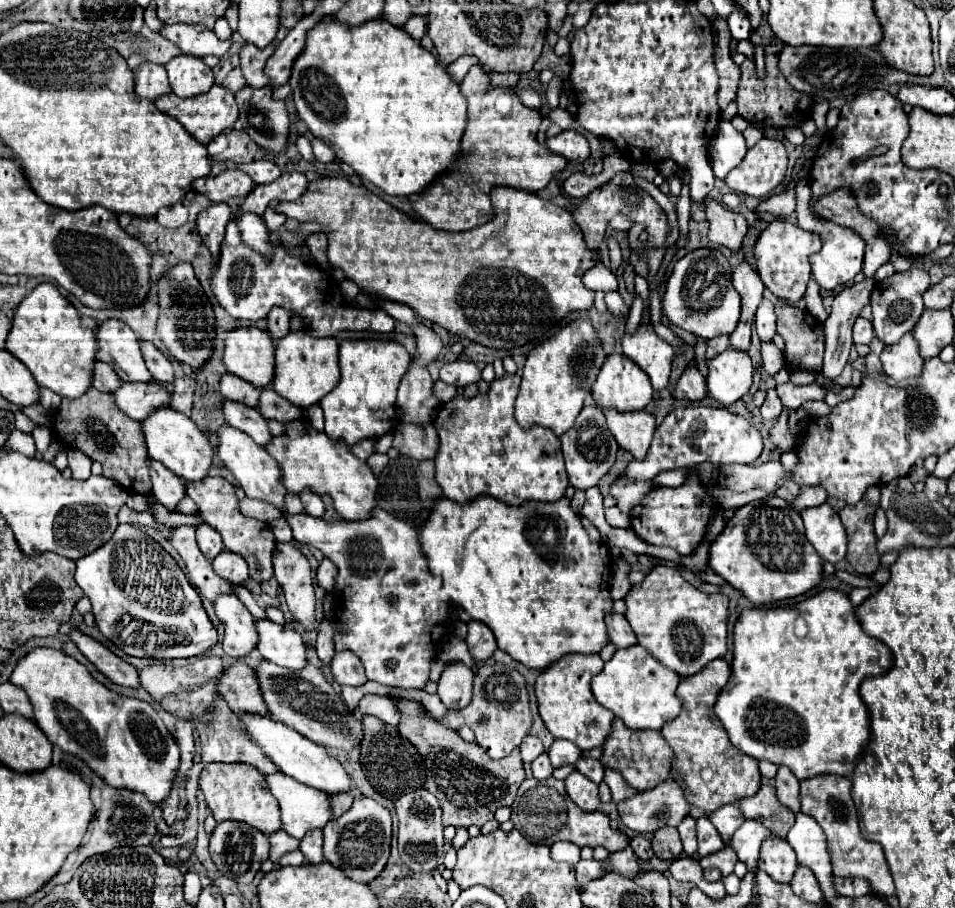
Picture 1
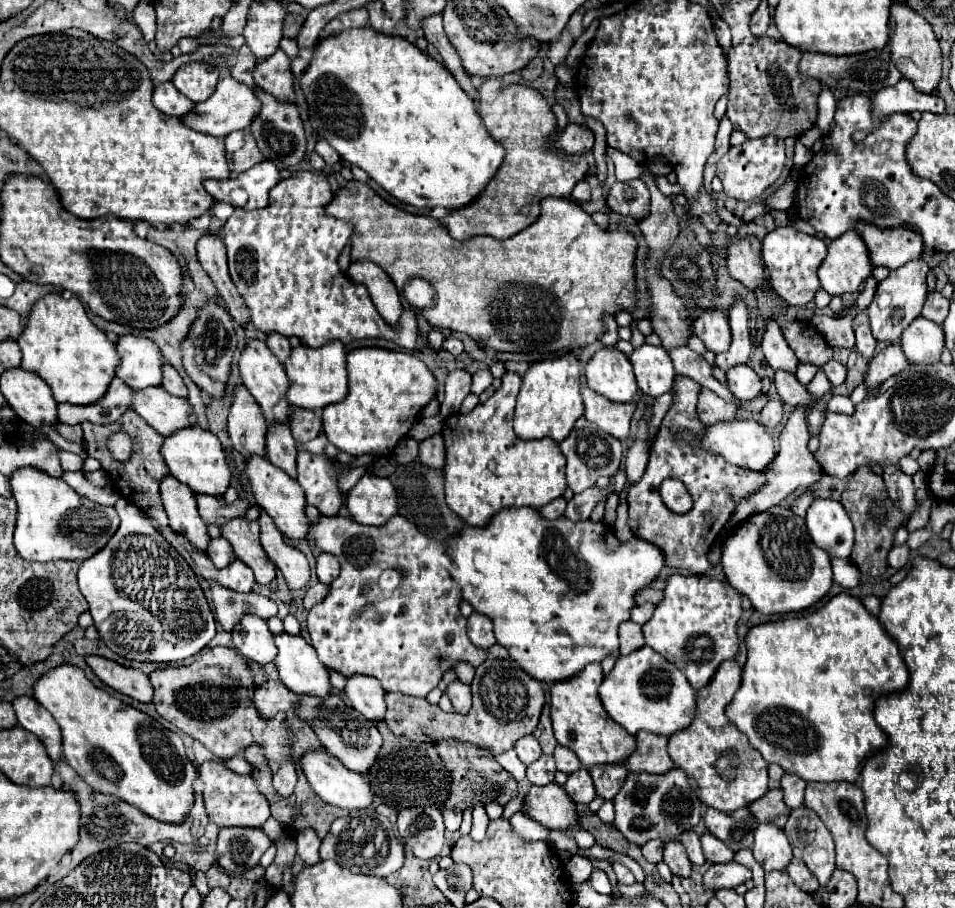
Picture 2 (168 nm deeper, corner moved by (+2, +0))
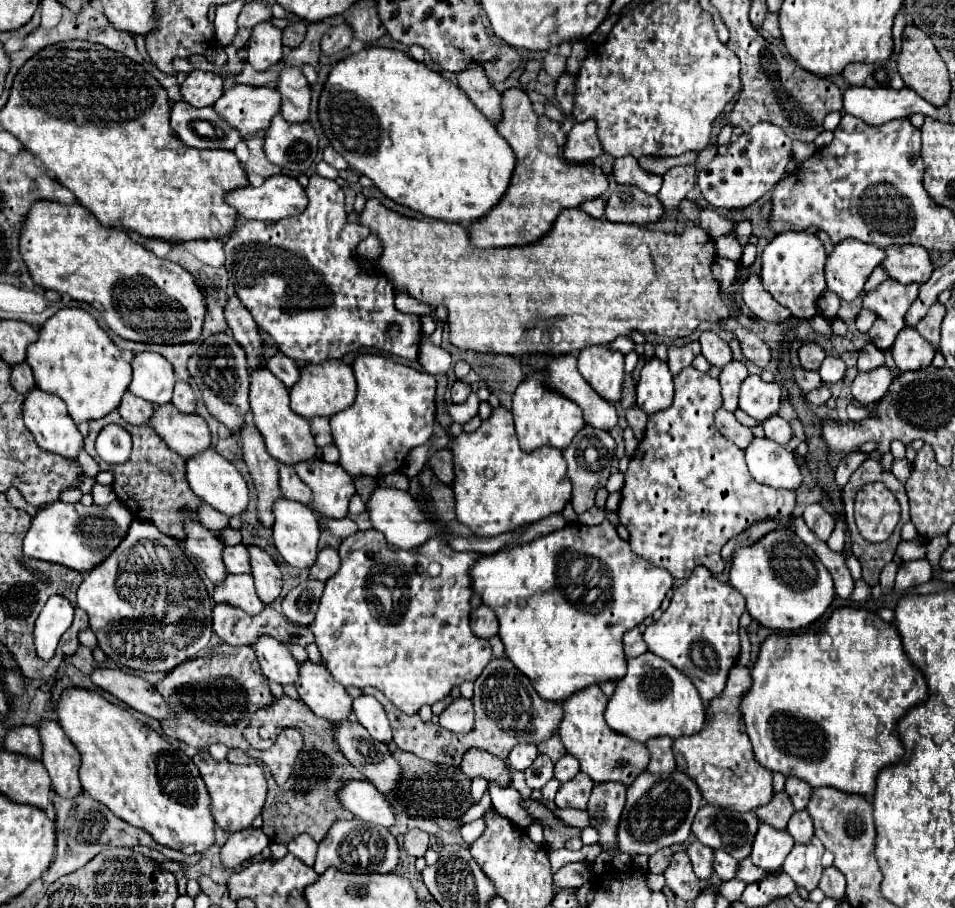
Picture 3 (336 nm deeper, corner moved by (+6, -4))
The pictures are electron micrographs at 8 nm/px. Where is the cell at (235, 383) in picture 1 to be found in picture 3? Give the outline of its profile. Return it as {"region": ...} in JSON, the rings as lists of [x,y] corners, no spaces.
{"region":[[[250,421],[246,423],[244,431],[238,433],[238,441],[242,443],[244,463],[248,465],[256,493],[258,493],[258,517],[266,527],[272,527],[274,503],[282,497],[280,485],[278,485],[278,463],[272,459],[264,447],[264,439],[260,431],[256,431],[256,425]]]}

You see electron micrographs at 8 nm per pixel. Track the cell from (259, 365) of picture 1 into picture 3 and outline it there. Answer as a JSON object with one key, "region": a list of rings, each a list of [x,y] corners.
{"region":[[[268,369],[252,371],[252,375],[250,375],[250,409],[254,415],[256,427],[264,437],[266,449],[276,461],[280,461],[284,465],[294,465],[294,463],[316,457],[318,447],[312,439],[310,421],[296,415],[290,409],[290,391]]]}

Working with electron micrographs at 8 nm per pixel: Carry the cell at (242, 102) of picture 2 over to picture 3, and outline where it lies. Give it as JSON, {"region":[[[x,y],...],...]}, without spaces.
{"region":[[[234,85],[214,103],[214,109],[244,135],[254,135],[270,127],[272,117],[280,113],[280,103],[282,97],[276,87]]]}

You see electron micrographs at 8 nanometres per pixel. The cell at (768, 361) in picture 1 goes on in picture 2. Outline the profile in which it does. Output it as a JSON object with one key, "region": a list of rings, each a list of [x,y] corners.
{"region":[[[774,371],[774,385],[776,385],[776,391],[778,391],[778,395],[782,397],[782,401],[788,403],[788,405],[792,405],[792,407],[810,401],[804,385],[798,383],[792,373]]]}

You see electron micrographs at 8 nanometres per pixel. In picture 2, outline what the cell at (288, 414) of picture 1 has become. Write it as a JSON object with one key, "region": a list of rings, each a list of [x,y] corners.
{"region":[[[290,407],[288,425],[290,425],[290,431],[298,443],[308,443],[322,431],[320,415],[310,411],[310,409]]]}

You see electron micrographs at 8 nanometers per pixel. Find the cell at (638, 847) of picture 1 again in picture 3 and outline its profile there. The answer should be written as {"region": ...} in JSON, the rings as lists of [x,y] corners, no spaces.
{"region":[[[664,847],[660,851],[656,851],[652,857],[650,857],[650,863],[648,863],[648,871],[650,873],[664,873],[666,867],[670,865],[672,861],[672,849],[670,847]]]}

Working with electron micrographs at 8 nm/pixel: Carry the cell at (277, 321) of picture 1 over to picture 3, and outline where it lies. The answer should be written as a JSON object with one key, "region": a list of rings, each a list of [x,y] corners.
{"region":[[[278,353],[274,355],[272,359],[268,359],[268,365],[266,365],[288,389],[300,379],[300,369],[296,365],[296,361],[288,359],[284,353]]]}

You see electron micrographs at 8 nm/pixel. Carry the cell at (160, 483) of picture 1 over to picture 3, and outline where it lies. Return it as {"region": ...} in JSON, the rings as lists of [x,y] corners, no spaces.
{"region":[[[186,515],[184,527],[188,533],[188,537],[184,541],[186,555],[194,559],[194,563],[206,573],[206,577],[214,585],[220,585],[228,575],[228,569],[222,561],[224,543],[212,531],[202,527],[198,521],[194,521],[188,515]]]}

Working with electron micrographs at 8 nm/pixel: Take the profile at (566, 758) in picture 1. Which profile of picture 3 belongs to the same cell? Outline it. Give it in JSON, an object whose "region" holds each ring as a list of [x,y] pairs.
{"region":[[[566,753],[566,755],[554,765],[554,777],[556,777],[560,783],[570,781],[578,771],[580,771],[580,763],[578,763],[578,759],[576,759],[574,755],[570,755],[570,753]]]}

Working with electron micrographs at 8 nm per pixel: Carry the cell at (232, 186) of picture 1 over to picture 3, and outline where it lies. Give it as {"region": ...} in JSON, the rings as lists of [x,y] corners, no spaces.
{"region":[[[274,175],[274,177],[266,179],[262,187],[248,185],[248,187],[230,191],[226,195],[226,203],[232,205],[244,219],[278,221],[278,219],[284,219],[284,217],[300,215],[308,205],[308,197],[306,197],[306,189],[294,177],[290,177],[290,175]]]}

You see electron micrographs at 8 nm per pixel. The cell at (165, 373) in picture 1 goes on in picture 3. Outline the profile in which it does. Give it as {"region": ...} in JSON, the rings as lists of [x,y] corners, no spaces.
{"region":[[[178,381],[174,387],[174,397],[172,397],[172,405],[176,405],[176,409],[184,415],[192,415],[196,413],[196,397],[194,391],[188,383]]]}

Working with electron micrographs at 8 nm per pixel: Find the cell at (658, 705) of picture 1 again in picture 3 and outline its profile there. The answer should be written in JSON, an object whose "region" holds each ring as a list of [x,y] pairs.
{"region":[[[654,653],[628,659],[628,673],[616,683],[616,693],[606,707],[606,723],[620,735],[646,743],[652,737],[668,735],[678,739],[682,735],[698,733],[706,719],[706,707],[694,683]]]}

